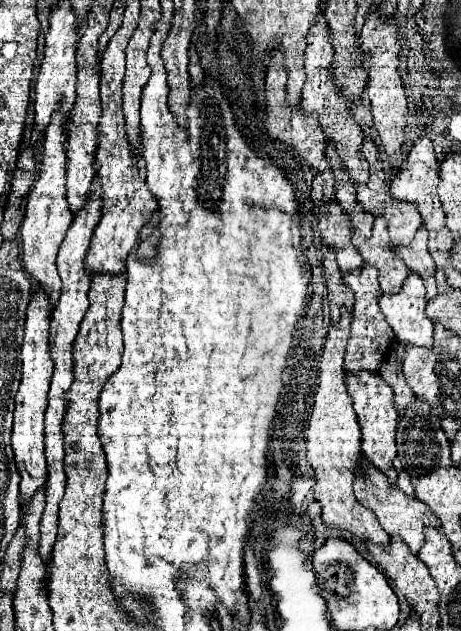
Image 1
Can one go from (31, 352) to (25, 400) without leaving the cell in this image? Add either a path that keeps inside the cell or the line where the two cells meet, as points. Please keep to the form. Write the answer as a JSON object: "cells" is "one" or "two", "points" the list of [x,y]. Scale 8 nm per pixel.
{"cells":"one","points":[[29,373],[31,383]]}

